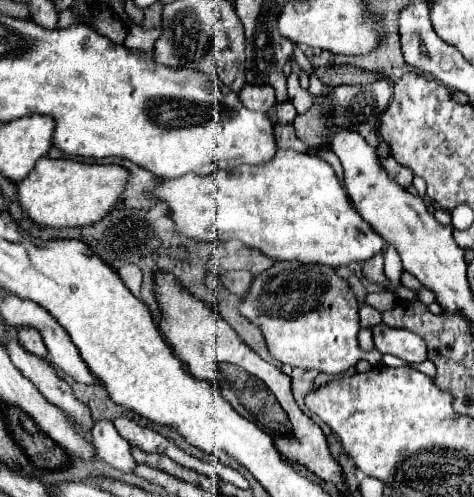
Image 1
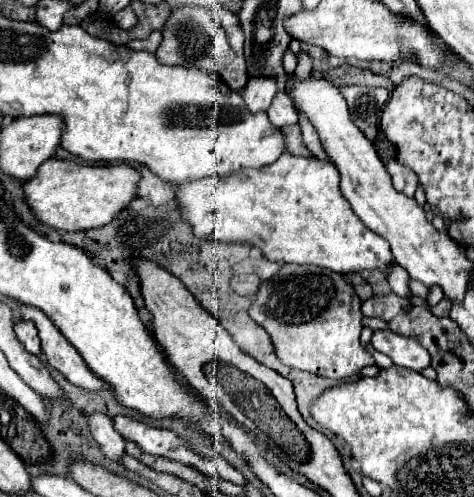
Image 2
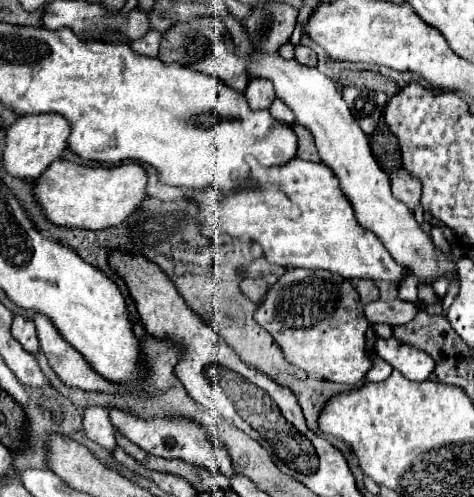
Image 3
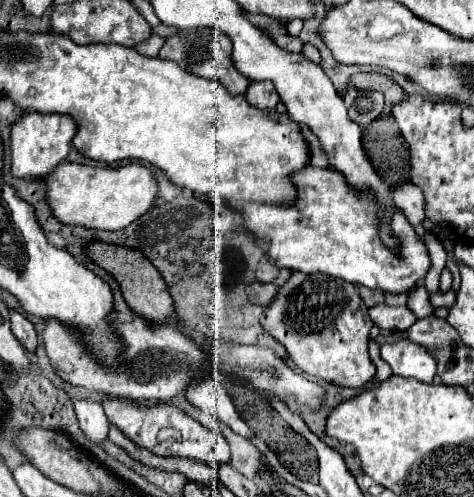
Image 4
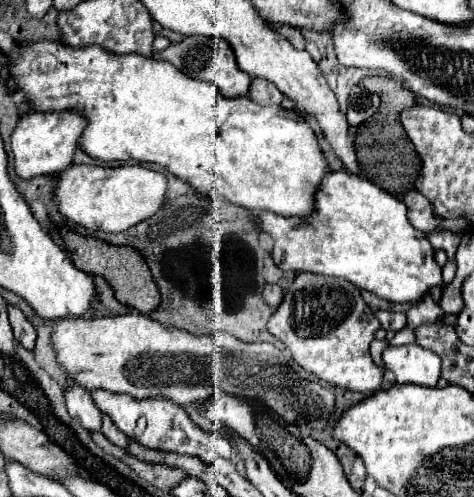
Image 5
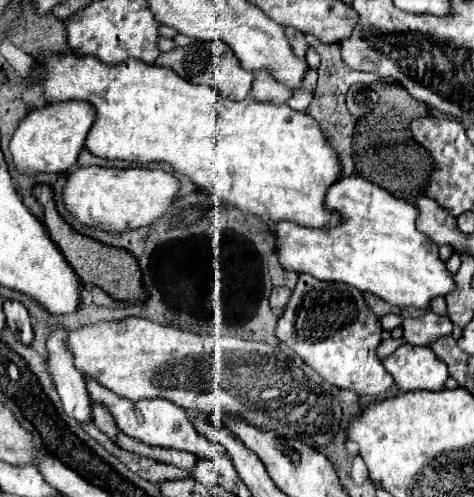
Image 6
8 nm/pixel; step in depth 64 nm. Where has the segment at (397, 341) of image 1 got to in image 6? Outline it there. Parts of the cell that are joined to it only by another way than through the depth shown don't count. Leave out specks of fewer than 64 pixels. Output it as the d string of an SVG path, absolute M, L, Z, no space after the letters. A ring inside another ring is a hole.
M402 346L384 360L394 382L404 390L444 390L448 366L430 350L420 346Z

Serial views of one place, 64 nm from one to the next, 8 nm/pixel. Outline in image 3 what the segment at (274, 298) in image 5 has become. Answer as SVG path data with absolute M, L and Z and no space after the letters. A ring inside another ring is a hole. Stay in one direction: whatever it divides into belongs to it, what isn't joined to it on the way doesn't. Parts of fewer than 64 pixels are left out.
M244 278L244 282L240 284L240 290L254 302L260 304L260 300L264 300L264 296L268 294L268 284L264 280L252 280L252 278Z

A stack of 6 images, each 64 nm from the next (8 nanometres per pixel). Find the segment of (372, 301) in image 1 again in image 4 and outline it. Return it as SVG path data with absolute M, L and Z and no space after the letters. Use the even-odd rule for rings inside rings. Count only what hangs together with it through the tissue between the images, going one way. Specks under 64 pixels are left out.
M388 304L370 308L370 318L376 322L376 326L392 332L406 330L416 322L414 314L406 306L388 306Z

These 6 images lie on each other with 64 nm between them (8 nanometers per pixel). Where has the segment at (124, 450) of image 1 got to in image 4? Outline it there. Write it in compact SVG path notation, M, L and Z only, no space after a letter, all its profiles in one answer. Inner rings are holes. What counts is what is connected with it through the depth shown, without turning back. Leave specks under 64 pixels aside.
M76 398L74 402L74 414L78 418L80 428L92 442L102 442L106 440L108 434L108 418L98 402L86 400L86 398Z

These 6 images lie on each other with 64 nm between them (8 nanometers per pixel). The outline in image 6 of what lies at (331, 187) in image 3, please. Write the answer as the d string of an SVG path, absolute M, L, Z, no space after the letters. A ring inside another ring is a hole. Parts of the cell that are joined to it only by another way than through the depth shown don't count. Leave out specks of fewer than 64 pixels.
M342 176L328 190L326 204L342 216L338 228L310 230L290 222L276 226L276 246L284 268L316 276L318 280L352 284L360 292L372 292L388 304L414 306L424 312L430 310L434 298L446 298L456 290L452 272L438 256L438 244L416 228L420 212L414 204L396 200L360 176Z

